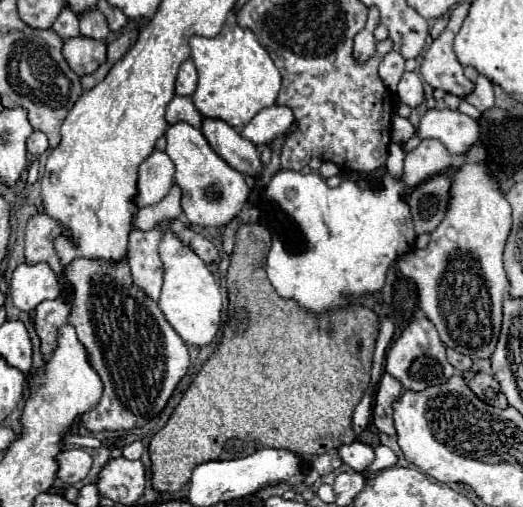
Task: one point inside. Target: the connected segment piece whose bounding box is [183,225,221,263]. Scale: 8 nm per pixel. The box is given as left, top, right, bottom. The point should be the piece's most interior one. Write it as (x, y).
(205, 249)

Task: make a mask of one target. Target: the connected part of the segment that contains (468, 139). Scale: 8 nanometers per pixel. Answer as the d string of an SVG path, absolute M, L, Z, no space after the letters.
M429 109L417 129L419 139L437 139L449 153L463 155L479 139L479 125L475 119L451 111L451 109Z

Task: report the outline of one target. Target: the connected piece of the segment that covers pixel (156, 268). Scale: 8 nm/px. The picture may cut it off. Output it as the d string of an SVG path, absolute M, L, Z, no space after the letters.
M159 223L151 231L133 231L129 235L129 267L131 267L131 279L133 283L153 301L159 299L161 285L163 285L163 263L159 261L157 245L161 239L161 233L169 223Z

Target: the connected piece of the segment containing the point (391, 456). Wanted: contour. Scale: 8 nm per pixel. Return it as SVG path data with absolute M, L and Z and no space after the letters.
M379 445L377 447L377 459L367 467L367 473L377 473L381 469L387 469L387 467L393 467L395 463L399 461L399 457L385 445Z

